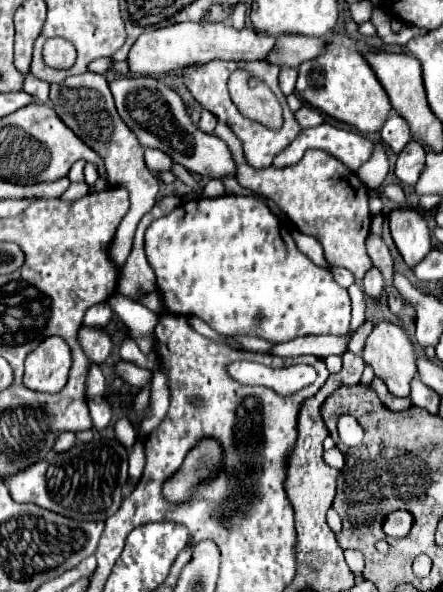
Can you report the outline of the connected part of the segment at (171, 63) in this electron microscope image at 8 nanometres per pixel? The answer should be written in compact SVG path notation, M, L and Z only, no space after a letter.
M181 22L169 28L143 32L127 54L129 72L137 76L157 76L183 70L185 66L199 66L211 60L265 60L275 48L275 40L255 34L251 28L241 32L229 24L195 24Z

